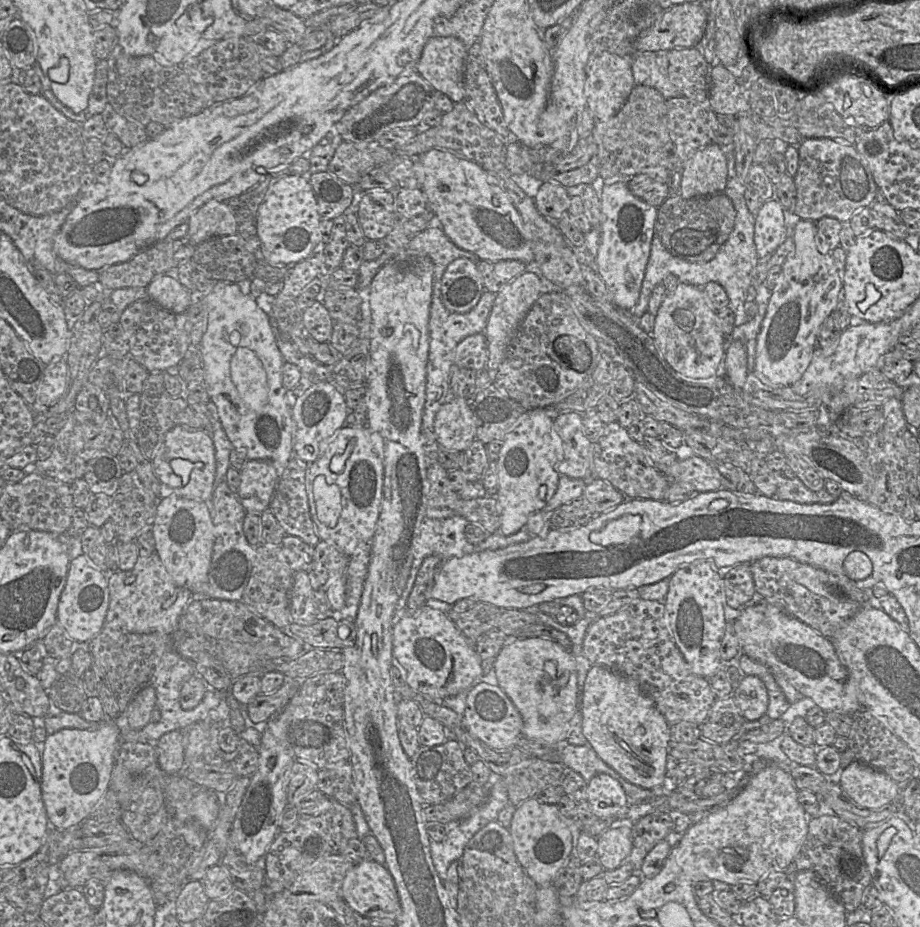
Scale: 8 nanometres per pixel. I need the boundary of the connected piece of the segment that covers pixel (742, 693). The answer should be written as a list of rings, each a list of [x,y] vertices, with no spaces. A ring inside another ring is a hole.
[[[745,675],[734,689],[732,697],[741,715],[755,721],[766,715],[769,703],[768,691],[763,681],[754,675]]]

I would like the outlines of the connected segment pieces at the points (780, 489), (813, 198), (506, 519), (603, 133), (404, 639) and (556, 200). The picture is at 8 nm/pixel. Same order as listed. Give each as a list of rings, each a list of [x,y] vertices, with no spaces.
[[[782,474],[777,475],[777,490],[774,497],[800,504],[829,504],[837,498],[825,489],[813,492],[798,478],[788,479]]]
[[[828,138],[804,139],[798,146],[799,165],[794,177],[797,190],[794,213],[803,220],[817,222],[823,217],[832,217],[841,223],[848,223],[851,217],[864,207],[875,202],[878,187],[866,159],[850,144],[840,144]]]
[[[537,408],[526,412],[526,416],[516,424],[503,440],[499,457],[496,461],[498,472],[498,491],[495,499],[500,508],[500,528],[499,533],[509,536],[521,530],[529,516],[537,511],[542,511],[546,504],[555,494],[560,474],[558,464],[563,459],[563,443],[555,430],[554,419],[546,410]]]
[[[635,85],[621,109],[607,121],[597,121],[592,131],[598,147],[599,177],[632,177],[646,174],[656,180],[667,180],[684,163],[678,156],[667,125],[666,99],[656,89]]]
[[[424,605],[398,617],[393,626],[393,656],[406,672],[407,684],[425,699],[442,704],[446,698],[468,691],[483,676],[482,661],[444,612]]]
[[[542,183],[533,199],[540,214],[549,221],[556,223],[568,215],[570,197],[565,187],[559,183]]]

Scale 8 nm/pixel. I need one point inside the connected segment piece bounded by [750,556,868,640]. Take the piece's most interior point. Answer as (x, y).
(826, 602)

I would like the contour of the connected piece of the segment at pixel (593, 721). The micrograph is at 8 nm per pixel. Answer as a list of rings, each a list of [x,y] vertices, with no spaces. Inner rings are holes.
[[[592,665],[584,683],[581,711],[583,734],[608,766],[628,782],[642,788],[651,789],[663,783],[671,741],[670,724],[636,680],[604,666]]]

